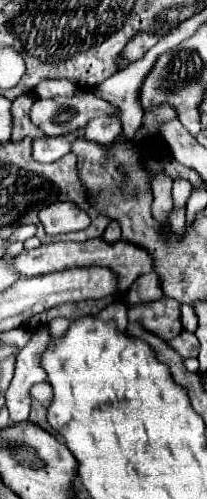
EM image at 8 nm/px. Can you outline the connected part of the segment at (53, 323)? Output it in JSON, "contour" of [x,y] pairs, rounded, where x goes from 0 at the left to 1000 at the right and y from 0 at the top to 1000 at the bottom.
{"contour":[[[266,637],[227,647],[232,661],[251,675],[304,675],[314,665],[324,663],[338,641],[314,637]]]}

